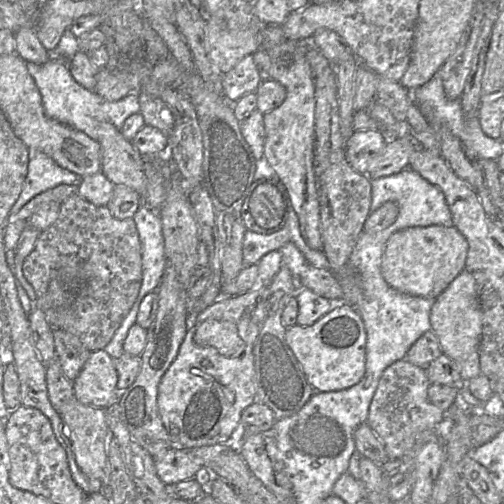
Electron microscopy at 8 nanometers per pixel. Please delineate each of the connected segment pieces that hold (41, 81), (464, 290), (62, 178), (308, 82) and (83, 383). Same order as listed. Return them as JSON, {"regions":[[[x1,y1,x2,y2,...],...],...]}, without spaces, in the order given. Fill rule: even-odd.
{"regions":[[[53,54,46,63,26,62,26,66,41,94,45,114,60,123,84,132,95,141,99,138,99,127,103,122,112,123,121,130,129,116,140,112,137,94,128,94,116,101,105,100,94,91,77,83,71,75,69,61]],[[463,269,448,287,435,298,430,311,430,325,438,339,442,353,456,363,465,382,481,374,479,344,482,334,482,314,476,281,470,272]],[[28,148,28,173,22,191,10,213,16,215,31,199,61,184,72,185,80,176,59,166,52,158,35,148]],[[286,42,268,51,270,57,269,76,280,83,286,90,283,103,264,114,265,142,263,157,285,185,291,207,297,215,301,236,306,244,314,250,322,250,320,233,320,212,317,191,317,178,314,172,314,125,315,125,315,80,311,67,305,57,305,49,295,42]],[[105,350,90,353,73,381,75,398,84,405,106,409,119,399,114,359]]]}

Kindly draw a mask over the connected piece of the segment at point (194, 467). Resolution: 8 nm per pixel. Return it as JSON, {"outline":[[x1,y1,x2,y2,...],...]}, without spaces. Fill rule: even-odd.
{"outline":[[171,447,160,456,155,456,155,465,159,478,168,489,178,482,193,479,203,470,187,450,177,447]]}

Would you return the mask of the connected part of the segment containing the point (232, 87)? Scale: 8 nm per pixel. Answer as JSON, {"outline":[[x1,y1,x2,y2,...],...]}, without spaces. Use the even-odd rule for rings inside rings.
{"outline":[[252,54,243,57,230,71,222,76,222,93,230,102,236,102,241,96,255,92,261,78]]}

